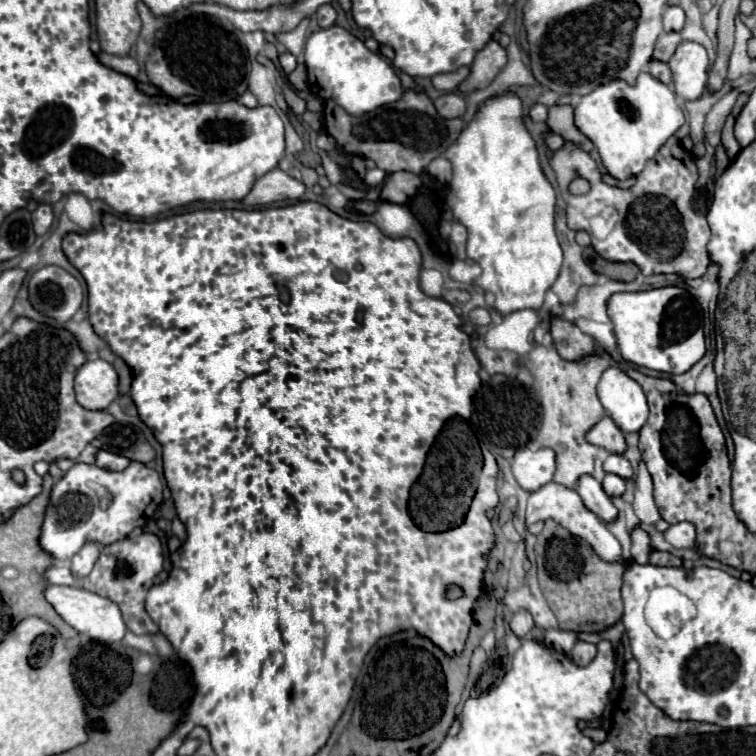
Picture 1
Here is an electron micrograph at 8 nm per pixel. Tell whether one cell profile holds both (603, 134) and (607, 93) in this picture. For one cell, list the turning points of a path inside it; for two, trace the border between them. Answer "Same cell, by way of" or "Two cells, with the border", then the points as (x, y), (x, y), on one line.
Same cell, by way of (603, 113)

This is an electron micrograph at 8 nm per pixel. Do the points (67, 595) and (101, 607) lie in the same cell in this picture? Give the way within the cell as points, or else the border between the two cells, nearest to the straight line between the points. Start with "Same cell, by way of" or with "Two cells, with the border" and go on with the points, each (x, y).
Same cell, by way of (85, 595)

